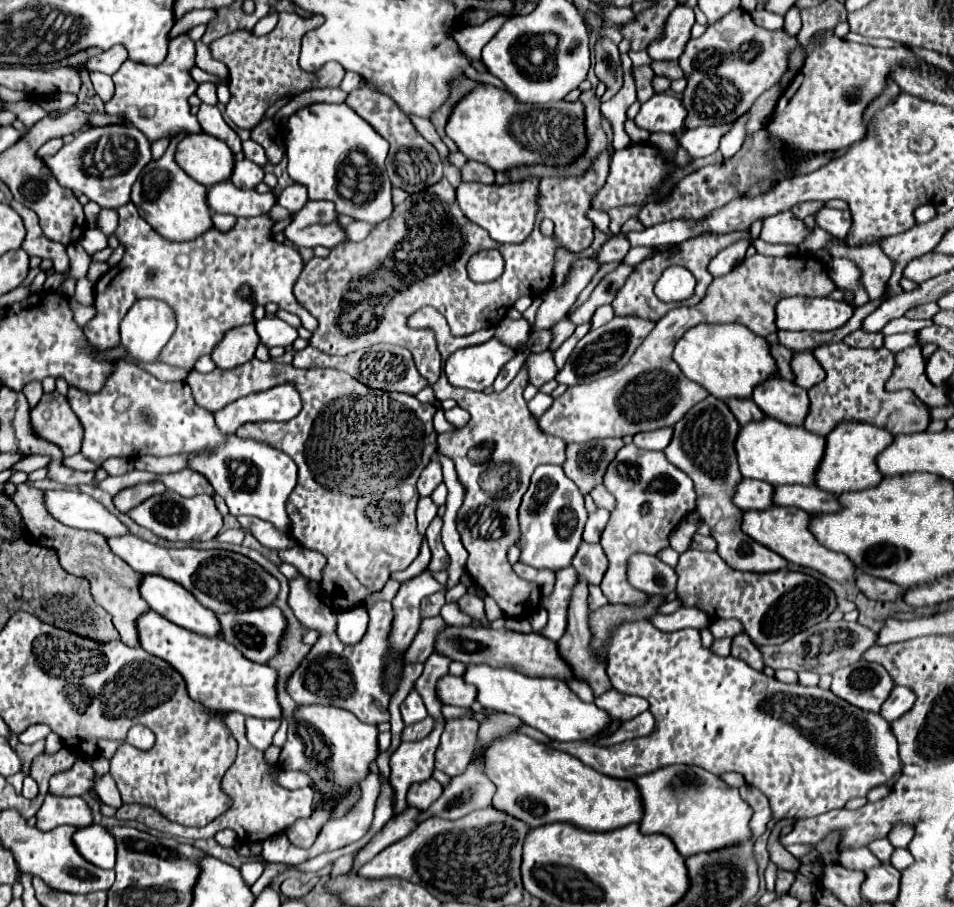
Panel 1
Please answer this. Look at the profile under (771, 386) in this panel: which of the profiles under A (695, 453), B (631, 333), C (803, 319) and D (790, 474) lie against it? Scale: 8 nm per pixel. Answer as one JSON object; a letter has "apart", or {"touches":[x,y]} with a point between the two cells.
{"A":"apart","B":"apart","C":"apart","D":{"touches":[782,421]}}

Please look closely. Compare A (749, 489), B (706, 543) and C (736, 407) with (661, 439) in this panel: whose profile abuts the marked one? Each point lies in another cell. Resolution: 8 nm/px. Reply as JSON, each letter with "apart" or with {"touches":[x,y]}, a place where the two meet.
{"A":"apart","B":"apart","C":"apart"}

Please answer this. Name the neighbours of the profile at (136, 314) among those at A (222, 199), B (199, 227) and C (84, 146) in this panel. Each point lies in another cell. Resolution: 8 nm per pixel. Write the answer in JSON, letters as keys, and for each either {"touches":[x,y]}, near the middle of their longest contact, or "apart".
{"A":"apart","B":"apart","C":"apart"}

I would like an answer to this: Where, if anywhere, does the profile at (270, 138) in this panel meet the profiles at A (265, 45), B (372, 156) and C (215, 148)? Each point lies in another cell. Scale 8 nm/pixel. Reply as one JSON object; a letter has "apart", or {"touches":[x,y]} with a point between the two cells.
{"A":{"touches":[257,123]},"B":{"touches":[284,142]},"C":"apart"}

